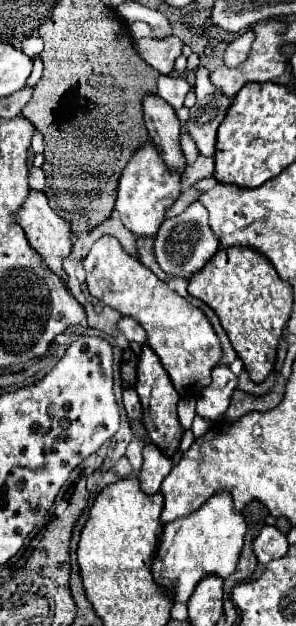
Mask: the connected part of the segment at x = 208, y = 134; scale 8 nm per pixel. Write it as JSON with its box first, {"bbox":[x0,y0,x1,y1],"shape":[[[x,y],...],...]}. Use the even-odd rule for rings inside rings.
{"bbox":[184,67,230,157],"shape":[[[204,67],[196,73],[196,105],[190,107],[190,117],[184,123],[186,133],[194,139],[198,153],[204,157],[214,155],[214,143],[216,143],[216,129],[222,123],[222,119],[228,113],[230,99],[218,93],[210,79],[208,71]]]}

